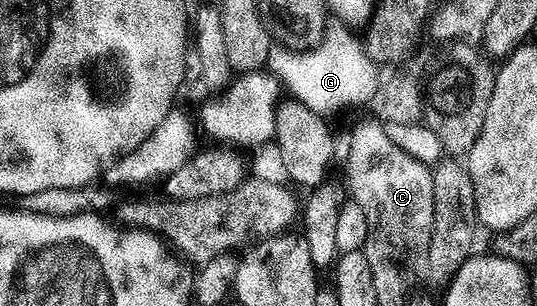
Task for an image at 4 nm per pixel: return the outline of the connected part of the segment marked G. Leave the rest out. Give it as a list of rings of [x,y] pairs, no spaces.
[[[339,21],[329,26],[320,46],[309,52],[290,51],[287,47],[273,46],[268,55],[267,66],[274,75],[283,80],[287,90],[289,87],[297,95],[295,98],[299,102],[318,113],[336,107],[367,104],[382,82],[381,68],[367,55],[361,36]]]

